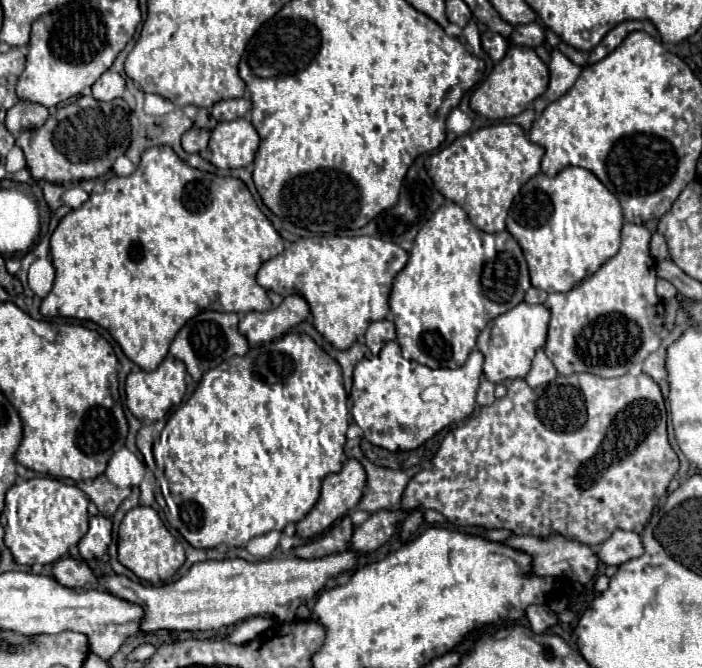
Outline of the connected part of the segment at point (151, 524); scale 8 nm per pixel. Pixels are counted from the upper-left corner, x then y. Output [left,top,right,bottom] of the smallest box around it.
[118,506,184,584]

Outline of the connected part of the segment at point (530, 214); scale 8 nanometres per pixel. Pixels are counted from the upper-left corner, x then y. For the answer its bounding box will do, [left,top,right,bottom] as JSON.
[506,166,622,292]

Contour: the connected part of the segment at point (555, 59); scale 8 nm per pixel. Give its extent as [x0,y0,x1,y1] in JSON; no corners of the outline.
[534,50,582,114]

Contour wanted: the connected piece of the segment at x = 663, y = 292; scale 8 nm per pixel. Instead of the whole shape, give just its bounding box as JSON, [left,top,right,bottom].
[656,280,676,300]

